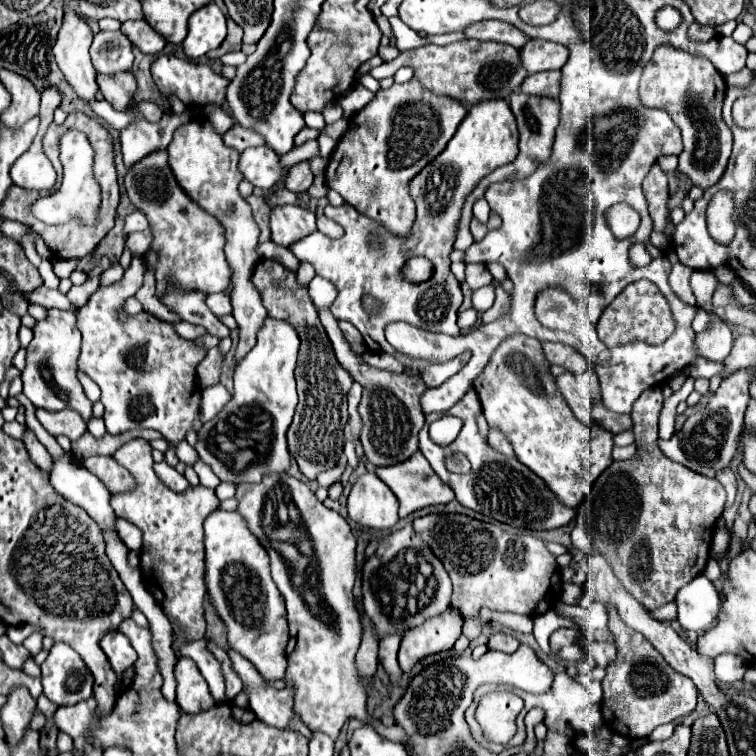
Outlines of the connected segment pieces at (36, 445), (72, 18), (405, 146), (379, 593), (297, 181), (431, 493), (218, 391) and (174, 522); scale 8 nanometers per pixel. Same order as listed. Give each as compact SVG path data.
M26 428L22 440L24 440L24 444L26 444L28 452L30 452L30 458L32 458L44 472L50 472L50 468L52 468L52 456L50 456L48 450L38 442L36 434L34 434L30 428Z
M66 6L64 24L58 32L58 38L52 50L62 74L66 76L70 86L76 90L76 94L84 102L94 100L94 94L98 92L96 70L88 54L92 38L94 38L94 32L84 20L84 16L80 16L74 8Z
M414 78L404 84L392 84L390 88L380 90L366 108L352 116L348 132L338 140L326 168L328 188L336 190L360 214L380 222L394 236L406 238L416 220L414 200L408 196L408 182L446 148L466 112L468 110L464 104L424 90Z
M406 524L404 528L400 528L392 534L386 534L386 536L374 534L374 538L380 540L380 546L374 552L374 556L370 556L362 566L362 606L364 606L364 614L372 622L372 628L376 632L378 640L382 640L388 634L406 632L410 628L416 628L416 626L424 624L428 618L434 618L450 608L450 594L452 594L450 576L444 570L442 562L432 554L428 544L424 544L414 534L410 524Z
M300 162L300 164L296 164L288 170L288 174L284 178L284 186L292 192L304 192L306 190L304 184L308 184L308 188L310 188L312 178L314 176L312 176L312 170L310 170L308 162Z
M416 452L410 460L404 460L400 464L376 468L376 476L396 494L396 498L400 502L400 518L408 516L410 512L414 512L418 508L432 506L432 504L446 504L446 502L454 500L452 488L448 484L444 484L436 476L436 472L432 472L432 466L428 464L428 460L424 460L424 456L420 452Z
M208 386L202 390L202 404L200 404L200 422L212 420L228 402L230 402L230 392L222 386Z
M130 440L116 452L126 452L126 470L130 470L130 474L138 482L136 490L112 496L112 508L116 516L132 522L144 534L144 546L140 550L142 582L162 606L162 610L182 624L182 638L200 640L206 632L205 548L202 522L212 510L218 508L220 502L214 490L210 488L190 486L184 492L172 492L162 480L158 480L152 468L152 446L148 440Z

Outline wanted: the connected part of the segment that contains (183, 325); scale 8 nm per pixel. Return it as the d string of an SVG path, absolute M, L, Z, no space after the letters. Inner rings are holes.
M184 321L178 322L176 324L173 323L173 326L177 334L188 340L194 340L207 334L203 327L196 326Z

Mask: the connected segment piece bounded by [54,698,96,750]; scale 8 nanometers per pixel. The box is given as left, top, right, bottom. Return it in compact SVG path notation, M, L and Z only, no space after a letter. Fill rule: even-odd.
M88 698L74 706L60 706L54 712L54 724L58 726L58 730L72 736L74 748L80 748L80 750L84 748L86 734L94 724L94 706L96 706L96 700Z

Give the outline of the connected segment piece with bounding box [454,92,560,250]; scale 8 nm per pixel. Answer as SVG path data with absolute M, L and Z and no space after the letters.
M512 92L510 96L510 108L512 114L516 116L518 122L518 134L520 134L520 142L518 142L518 156L514 162L496 168L492 174L488 174L486 178L480 180L480 184L470 192L470 196L466 198L466 204L462 208L462 220L460 220L460 228L458 228L458 236L454 242L454 248L458 250L468 250L470 244L474 242L472 234L470 234L470 220L472 220L472 206L478 198L484 196L484 192L488 190L490 184L494 182L506 182L506 180L524 180L528 178L544 160L548 160L550 152L552 152L552 144L554 144L554 132L560 120L560 102L552 100L552 98L542 98L542 96L526 96L522 92Z

